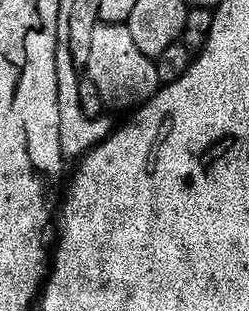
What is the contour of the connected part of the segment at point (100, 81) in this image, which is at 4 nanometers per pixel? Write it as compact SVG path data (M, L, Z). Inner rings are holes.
M125 25L96 26L85 49L86 55L86 78L96 86L98 95L108 108L130 112L146 103L161 86L154 62L133 45L133 37Z

